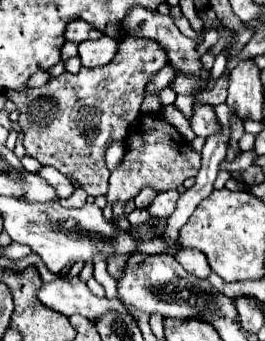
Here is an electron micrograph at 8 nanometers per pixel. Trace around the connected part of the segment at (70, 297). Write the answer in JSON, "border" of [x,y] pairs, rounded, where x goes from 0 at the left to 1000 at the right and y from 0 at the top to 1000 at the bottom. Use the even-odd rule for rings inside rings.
{"border":[[[279,809],[264,821],[211,815],[196,827],[166,827],[143,850],[143,880],[166,897],[181,897],[242,927],[309,921],[332,938],[362,938],[392,915],[415,915],[415,909],[475,915],[445,880],[362,874],[294,809]]]}

